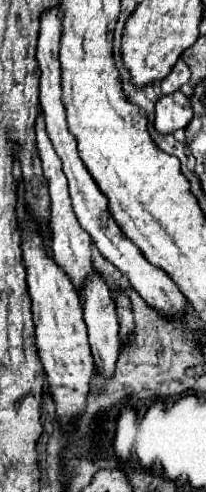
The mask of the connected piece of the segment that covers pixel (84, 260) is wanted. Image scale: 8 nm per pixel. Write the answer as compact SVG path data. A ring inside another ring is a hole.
M41 115L37 117L37 127L35 129L37 129L37 149L39 149L41 163L43 163L43 175L49 183L49 195L51 195L51 233L53 233L51 249L53 249L53 259L61 269L65 269L65 275L69 275L77 293L83 293L85 283L87 283L89 275L93 273L93 267L91 267L91 237L79 225L79 221L77 221L77 217L71 209L71 197L69 197L65 173L61 169L61 159L57 157L53 145L49 145L49 137L45 133L45 121L43 121Z

